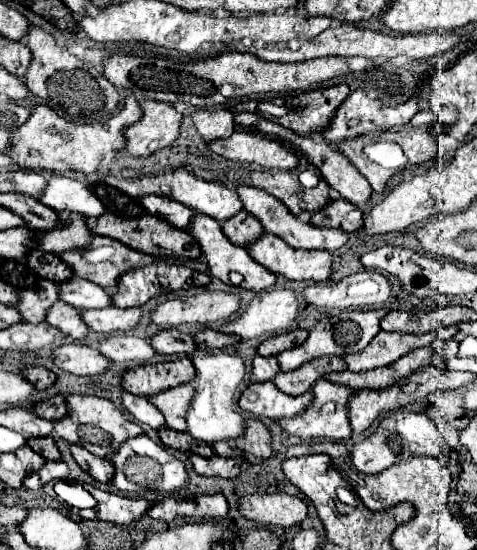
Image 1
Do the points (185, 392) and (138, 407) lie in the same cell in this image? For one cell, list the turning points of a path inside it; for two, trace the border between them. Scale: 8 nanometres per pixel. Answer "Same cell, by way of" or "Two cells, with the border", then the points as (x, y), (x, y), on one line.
Two cells, with the border (149, 399), (164, 415), (167, 427)

